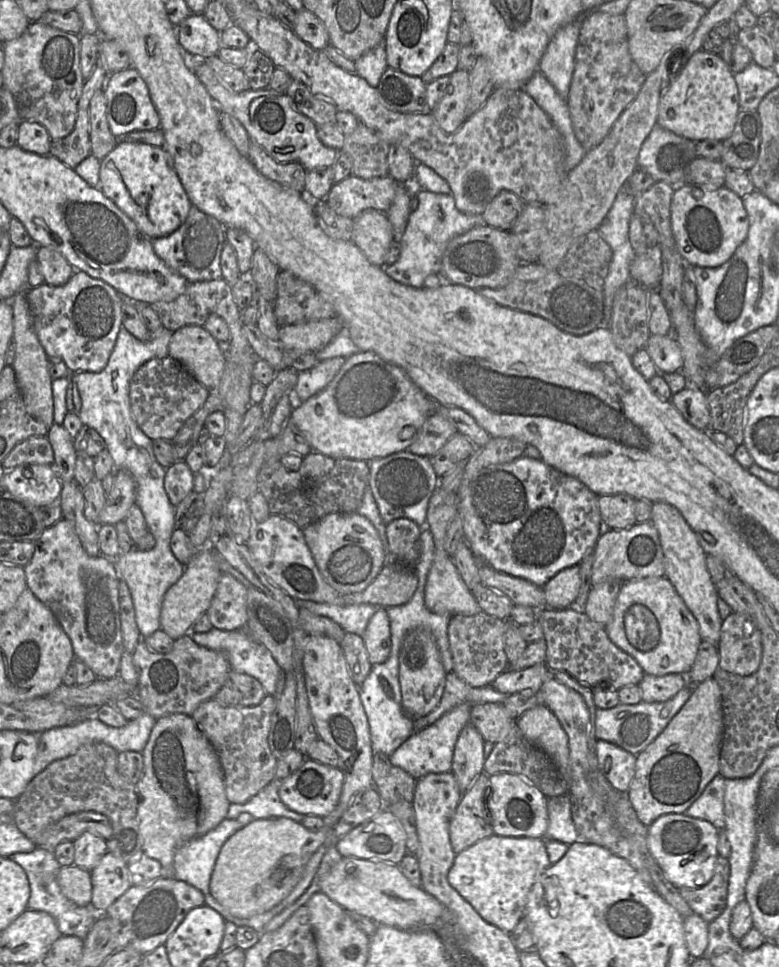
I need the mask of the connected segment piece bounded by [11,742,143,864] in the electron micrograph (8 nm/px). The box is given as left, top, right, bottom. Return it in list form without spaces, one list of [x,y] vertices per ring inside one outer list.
[[[91,742],[79,747],[77,752],[52,762],[35,776],[23,794],[15,800],[12,821],[32,842],[51,824],[67,815],[94,811],[109,818],[113,834],[106,841],[107,851],[126,864],[136,859],[142,851],[142,836],[137,823],[138,793],[134,784],[125,780],[117,770],[118,752],[102,742]]]

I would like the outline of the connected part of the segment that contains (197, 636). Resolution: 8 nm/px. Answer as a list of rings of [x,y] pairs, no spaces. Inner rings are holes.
[[[213,627],[208,632],[190,632],[189,634],[198,645],[224,653],[233,670],[256,678],[264,687],[267,695],[275,695],[282,670],[271,652],[264,645],[255,641],[246,629],[220,630]]]

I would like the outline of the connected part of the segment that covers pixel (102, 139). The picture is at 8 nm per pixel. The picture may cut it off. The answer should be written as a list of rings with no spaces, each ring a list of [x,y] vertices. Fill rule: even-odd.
[[[104,90],[96,91],[89,107],[89,135],[91,155],[100,161],[114,149],[119,141],[109,129],[106,108]]]

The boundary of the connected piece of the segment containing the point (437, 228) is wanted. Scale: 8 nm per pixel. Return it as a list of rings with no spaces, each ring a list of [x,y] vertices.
[[[415,165],[414,181],[420,190],[417,192],[418,207],[408,219],[405,232],[400,241],[399,259],[384,266],[384,272],[396,282],[422,288],[424,280],[431,274],[440,274],[442,260],[449,242],[469,230],[486,225],[481,215],[465,214],[456,208],[449,184],[430,167]]]

